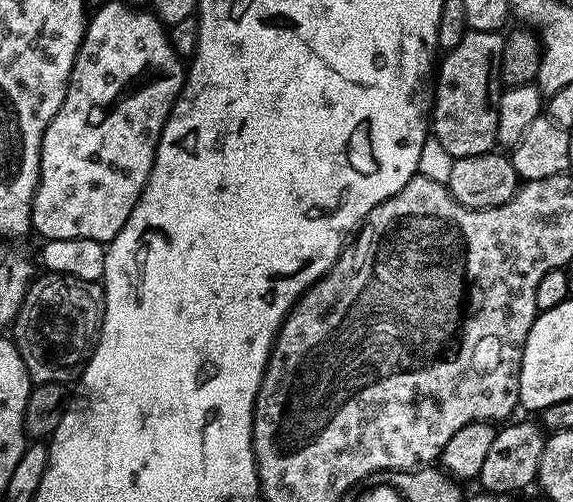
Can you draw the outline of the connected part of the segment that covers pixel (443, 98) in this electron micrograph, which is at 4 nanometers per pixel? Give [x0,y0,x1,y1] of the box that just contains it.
[430,29,505,159]

